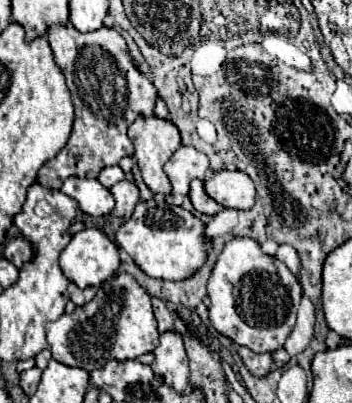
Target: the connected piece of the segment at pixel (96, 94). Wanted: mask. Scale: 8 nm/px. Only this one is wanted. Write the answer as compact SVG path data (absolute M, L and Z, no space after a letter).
M59 25L59 27L49 29L47 41L53 49L57 67L61 69L61 73L67 79L67 87L71 91L73 105L75 105L75 123L73 123L73 131L71 131L65 147L55 155L55 159L49 159L39 169L37 181L45 187L61 189L63 181L71 175L97 177L103 167L117 165L125 155L131 155L133 143L127 137L127 127L137 119L137 115L151 115L153 113L155 99L159 93L153 87L153 83L133 65L133 59L127 51L127 43L115 29L101 27L91 33L79 33L79 31L75 31L73 25Z

